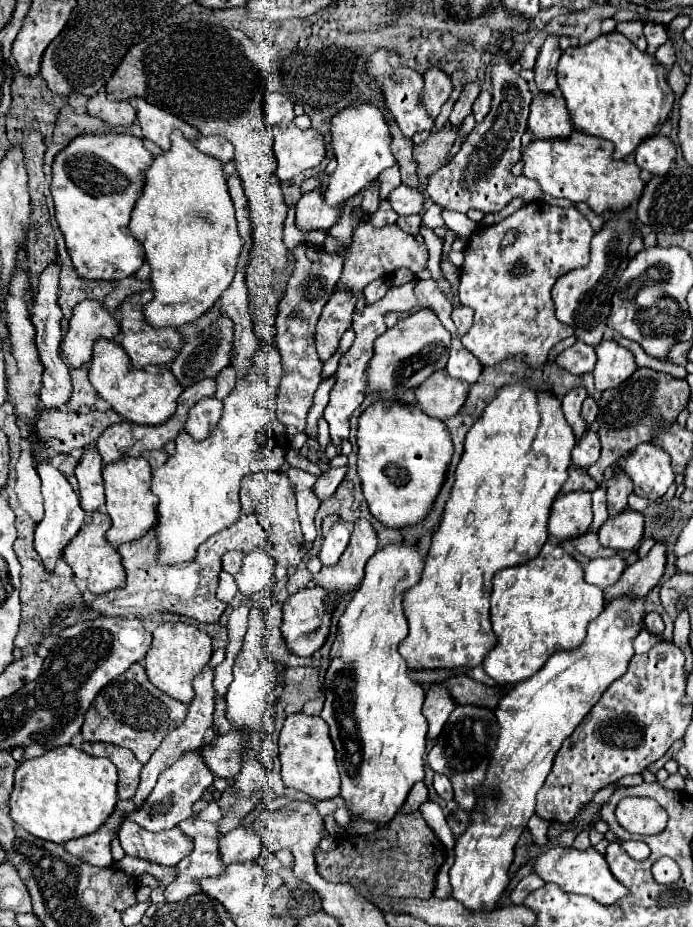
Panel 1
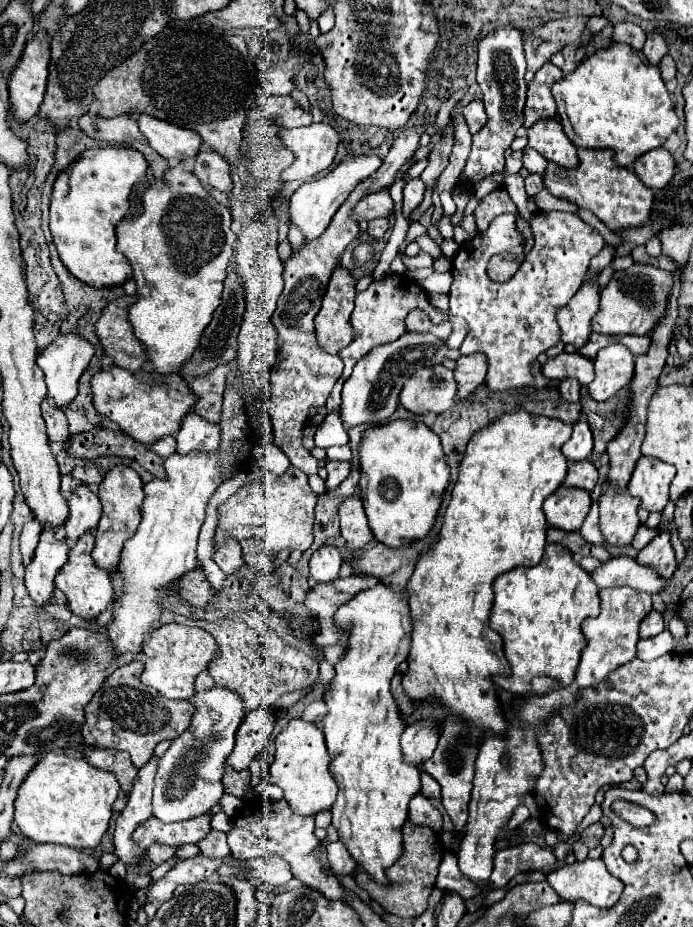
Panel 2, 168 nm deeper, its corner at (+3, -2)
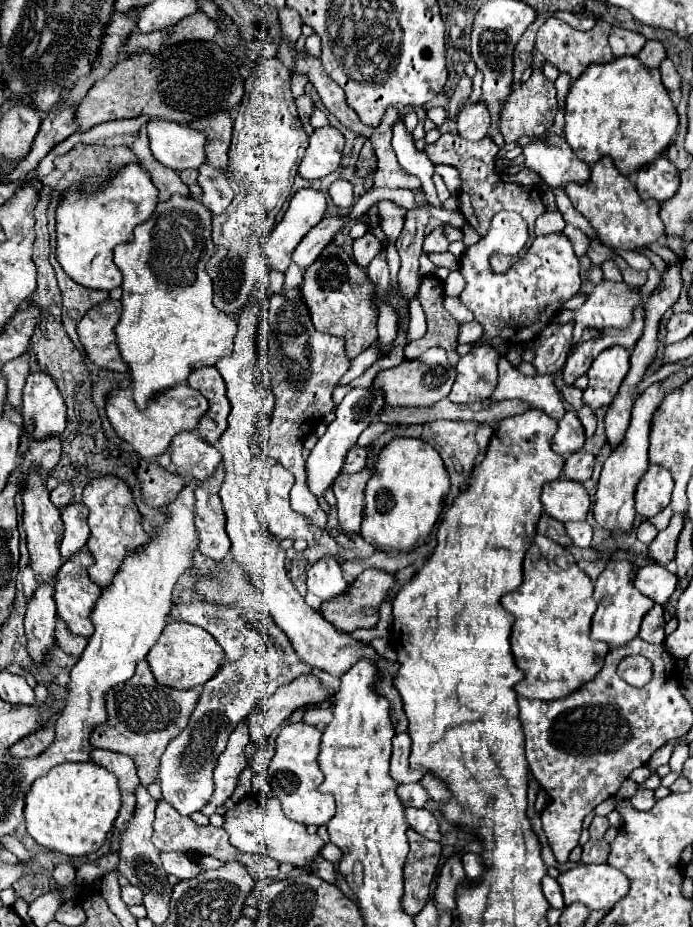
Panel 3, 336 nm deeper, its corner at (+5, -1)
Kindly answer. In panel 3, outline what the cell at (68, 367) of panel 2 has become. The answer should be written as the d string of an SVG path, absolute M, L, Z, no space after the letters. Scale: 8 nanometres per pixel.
M31 374L23 388L21 414L25 420L23 440L59 436L65 430L65 402L55 382L47 374Z

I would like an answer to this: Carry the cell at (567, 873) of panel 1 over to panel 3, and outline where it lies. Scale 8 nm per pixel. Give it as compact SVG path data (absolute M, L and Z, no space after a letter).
M581 864L563 874L557 882L563 888L565 904L581 902L591 910L611 910L629 892L629 880L609 864Z

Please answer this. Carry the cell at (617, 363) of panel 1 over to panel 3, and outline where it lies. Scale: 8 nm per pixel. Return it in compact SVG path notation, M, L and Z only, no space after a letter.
M611 346L603 350L591 364L587 376L589 386L583 392L583 402L593 410L609 406L629 372L629 350Z

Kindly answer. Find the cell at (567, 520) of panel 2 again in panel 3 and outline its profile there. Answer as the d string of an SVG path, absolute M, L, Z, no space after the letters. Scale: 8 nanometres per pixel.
M557 478L553 482L547 482L543 486L541 502L545 512L559 522L585 520L591 504L583 484L571 482L567 478Z

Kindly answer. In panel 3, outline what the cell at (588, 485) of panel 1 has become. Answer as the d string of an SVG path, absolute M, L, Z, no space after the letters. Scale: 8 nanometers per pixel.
M577 450L573 452L563 466L563 476L575 482L585 482L591 478L593 474L593 460L595 456L589 454L587 450Z

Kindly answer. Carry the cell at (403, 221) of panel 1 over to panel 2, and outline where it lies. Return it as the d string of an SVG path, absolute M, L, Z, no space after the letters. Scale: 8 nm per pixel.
M421 235L421 237L417 237L415 241L419 243L419 247L421 247L425 253L429 253L429 255L431 255L431 257L435 257L435 259L439 257L439 253L441 253L441 251L439 251L439 247L435 245L435 241L433 241L433 239L429 239L429 235Z

